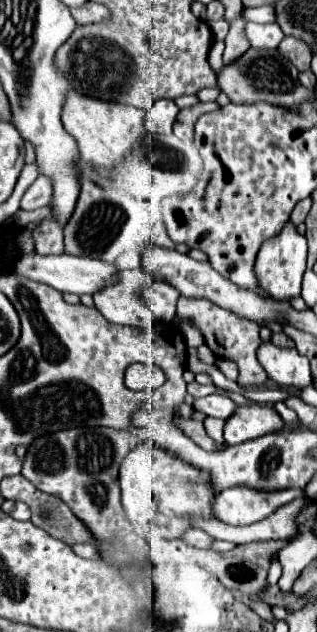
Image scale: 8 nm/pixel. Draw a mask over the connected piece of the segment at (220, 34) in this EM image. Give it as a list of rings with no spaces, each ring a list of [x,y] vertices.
[[[211,21],[209,27],[211,27],[211,31],[213,31],[215,42],[225,40],[229,31],[229,24],[227,21]]]

